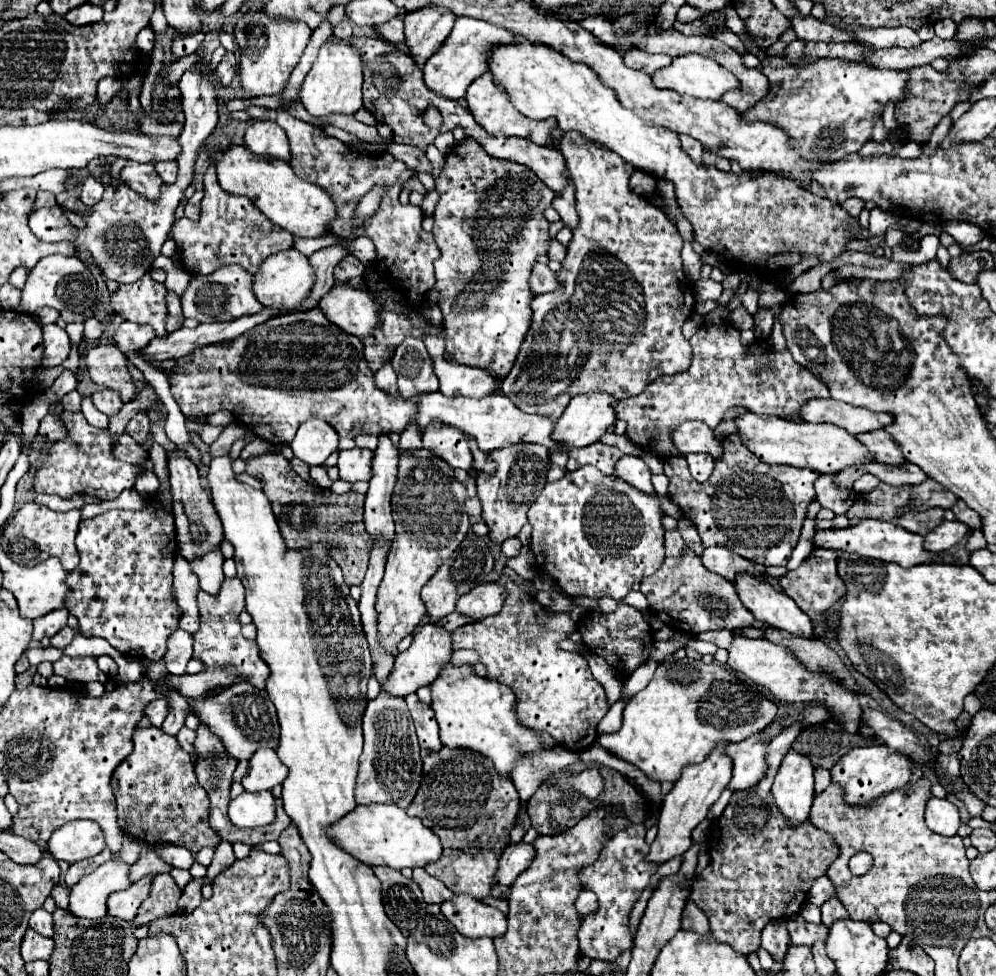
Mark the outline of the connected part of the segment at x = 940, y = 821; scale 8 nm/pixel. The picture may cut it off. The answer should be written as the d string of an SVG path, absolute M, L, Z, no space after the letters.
M932 797L926 807L926 825L930 827L930 831L938 835L946 835L946 837L956 835L960 827L958 807L948 799Z

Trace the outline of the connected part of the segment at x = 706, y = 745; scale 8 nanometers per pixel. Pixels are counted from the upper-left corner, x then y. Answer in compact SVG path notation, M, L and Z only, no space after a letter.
M668 657L662 661L648 683L646 689L636 693L630 703L624 709L624 723L618 733L602 735L598 741L602 747L606 747L612 755L636 765L640 771L644 771L654 781L676 781L682 775L682 769L686 765L704 761L714 745L718 741L736 743L750 737L750 733L758 733L764 727L768 727L778 713L778 705L768 699L754 683L740 679L732 671L724 669L718 663L704 663L696 659L672 659Z

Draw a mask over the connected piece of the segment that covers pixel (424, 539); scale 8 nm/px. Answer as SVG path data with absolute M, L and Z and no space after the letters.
M418 449L412 455L400 455L398 483L392 495L396 535L374 605L378 609L378 639L390 655L398 653L398 643L406 635L414 633L426 613L420 589L456 551L470 529L470 517L464 511L464 495L466 489L454 479L454 469L428 449Z

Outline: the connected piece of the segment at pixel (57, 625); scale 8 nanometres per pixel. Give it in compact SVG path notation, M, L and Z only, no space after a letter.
M58 609L54 613L48 613L46 617L38 617L34 621L34 633L32 639L40 641L42 637L52 637L56 635L60 629L66 627L66 619L68 619L68 611L66 609Z

